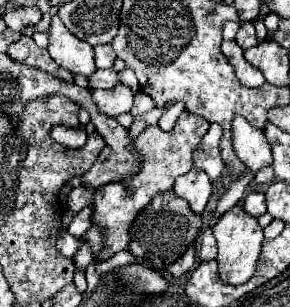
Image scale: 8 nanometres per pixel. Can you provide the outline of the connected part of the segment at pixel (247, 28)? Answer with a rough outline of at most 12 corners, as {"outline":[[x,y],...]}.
{"outline":[[241,23],[235,41],[241,49],[261,43],[253,23]]}

